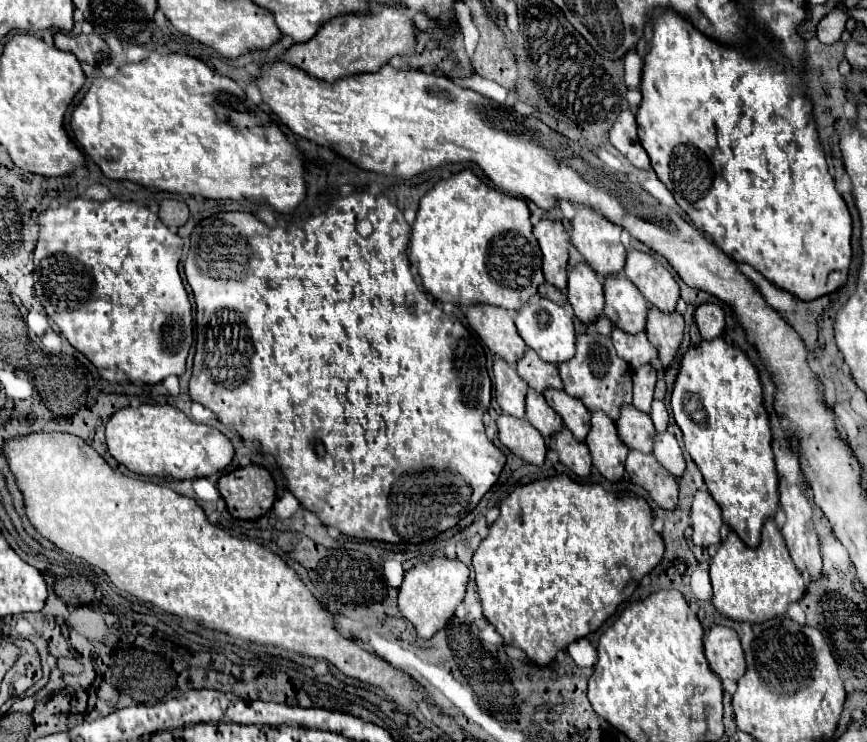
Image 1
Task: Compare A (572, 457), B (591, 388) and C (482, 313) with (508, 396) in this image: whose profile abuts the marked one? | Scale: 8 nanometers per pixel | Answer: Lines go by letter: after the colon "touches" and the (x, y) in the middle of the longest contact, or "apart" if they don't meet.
A: apart
B: apart
C: touches (505, 360)

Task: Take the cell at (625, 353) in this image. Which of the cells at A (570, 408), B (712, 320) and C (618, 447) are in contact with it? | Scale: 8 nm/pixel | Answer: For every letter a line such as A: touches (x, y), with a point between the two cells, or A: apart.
A: apart
B: apart
C: apart

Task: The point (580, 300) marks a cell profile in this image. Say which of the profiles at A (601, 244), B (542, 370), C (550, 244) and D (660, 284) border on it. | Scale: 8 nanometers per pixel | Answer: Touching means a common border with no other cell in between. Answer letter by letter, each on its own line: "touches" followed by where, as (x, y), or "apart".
A: touches (592, 269)
B: apart
C: touches (567, 279)
D: apart

